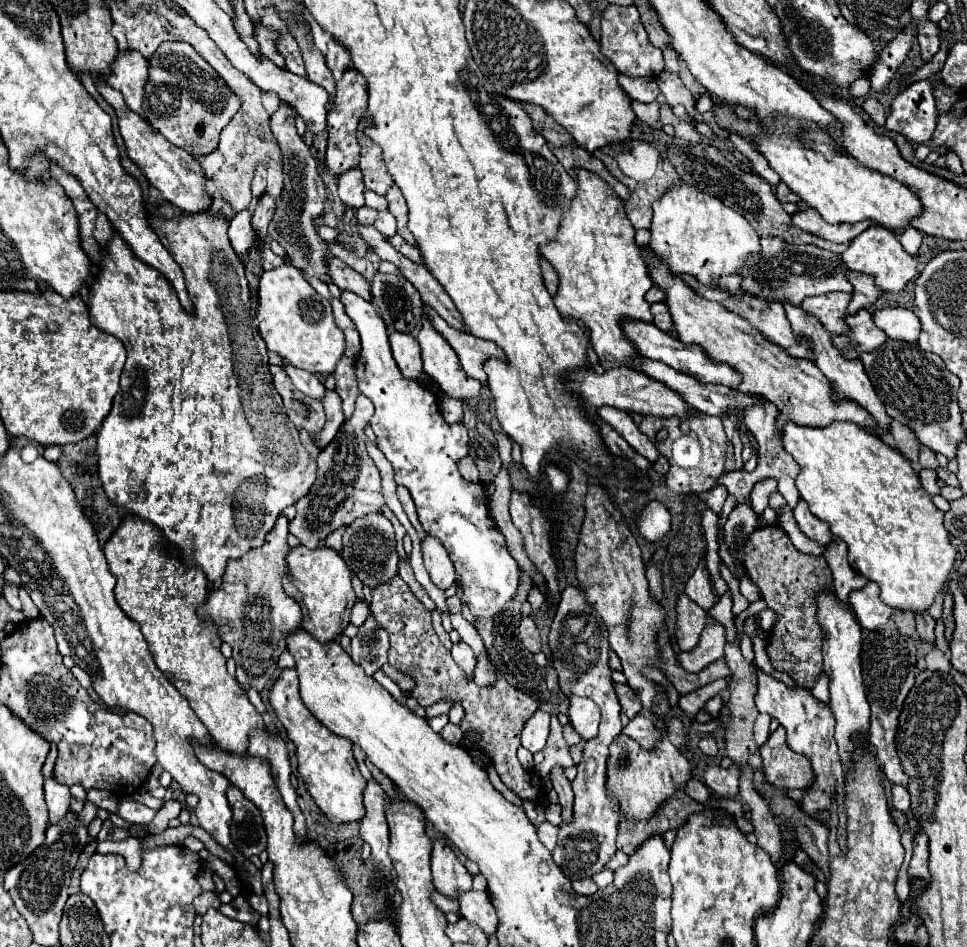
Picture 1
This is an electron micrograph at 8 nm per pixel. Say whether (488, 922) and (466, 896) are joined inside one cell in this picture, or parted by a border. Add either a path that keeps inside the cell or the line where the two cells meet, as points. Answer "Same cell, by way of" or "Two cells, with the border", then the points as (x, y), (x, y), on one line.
Same cell, by way of (477, 907)

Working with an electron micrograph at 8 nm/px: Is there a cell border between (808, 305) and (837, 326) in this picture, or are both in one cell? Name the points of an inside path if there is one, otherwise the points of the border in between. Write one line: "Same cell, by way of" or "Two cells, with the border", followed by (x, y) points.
Same cell, by way of (823, 317)

